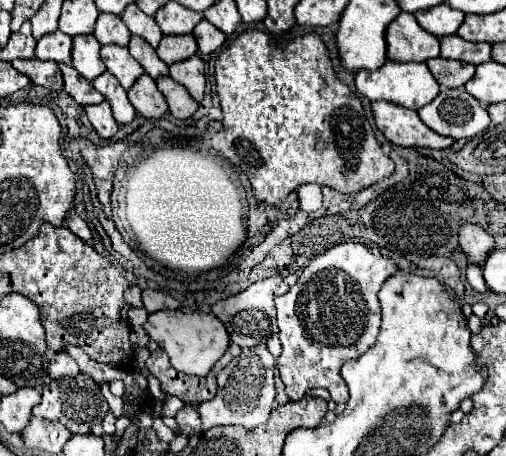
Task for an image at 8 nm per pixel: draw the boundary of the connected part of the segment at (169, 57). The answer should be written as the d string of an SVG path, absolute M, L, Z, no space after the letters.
M192 34L164 36L160 40L160 46L156 48L156 52L166 64L174 64L174 62L180 62L184 58L194 56L198 52L198 44L196 44L196 38Z

